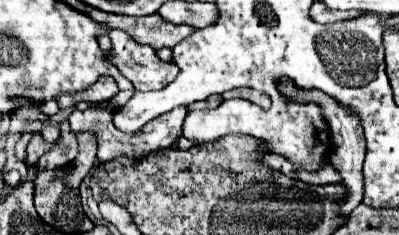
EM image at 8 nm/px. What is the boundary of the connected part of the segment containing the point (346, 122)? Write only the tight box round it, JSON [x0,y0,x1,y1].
[278,79,366,215]

